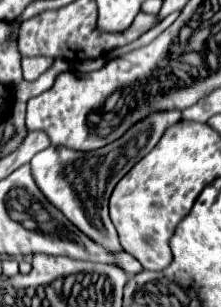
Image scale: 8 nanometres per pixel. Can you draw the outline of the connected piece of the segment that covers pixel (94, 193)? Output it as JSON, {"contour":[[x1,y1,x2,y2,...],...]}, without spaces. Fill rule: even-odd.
{"contour":[[166,109,166,111,154,111,134,123,120,139,114,143,94,149,94,151,72,151,66,147,48,147,34,155,30,161,34,181,38,189,44,193,44,197,58,207,74,227,78,227,82,233,86,233,88,239,94,239,100,247,106,247,106,251,124,251,118,233,108,217,108,197,114,189,114,185,158,143,162,133,182,119,182,113,178,109]]}

